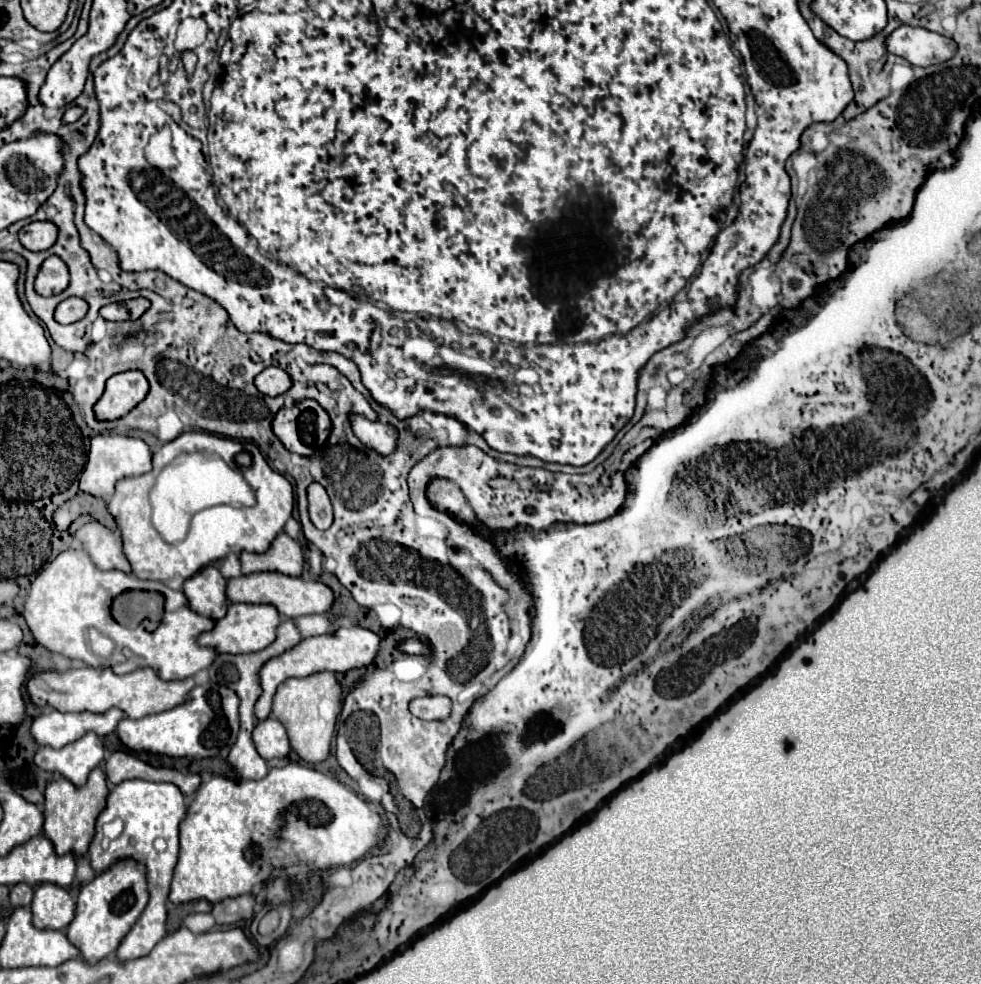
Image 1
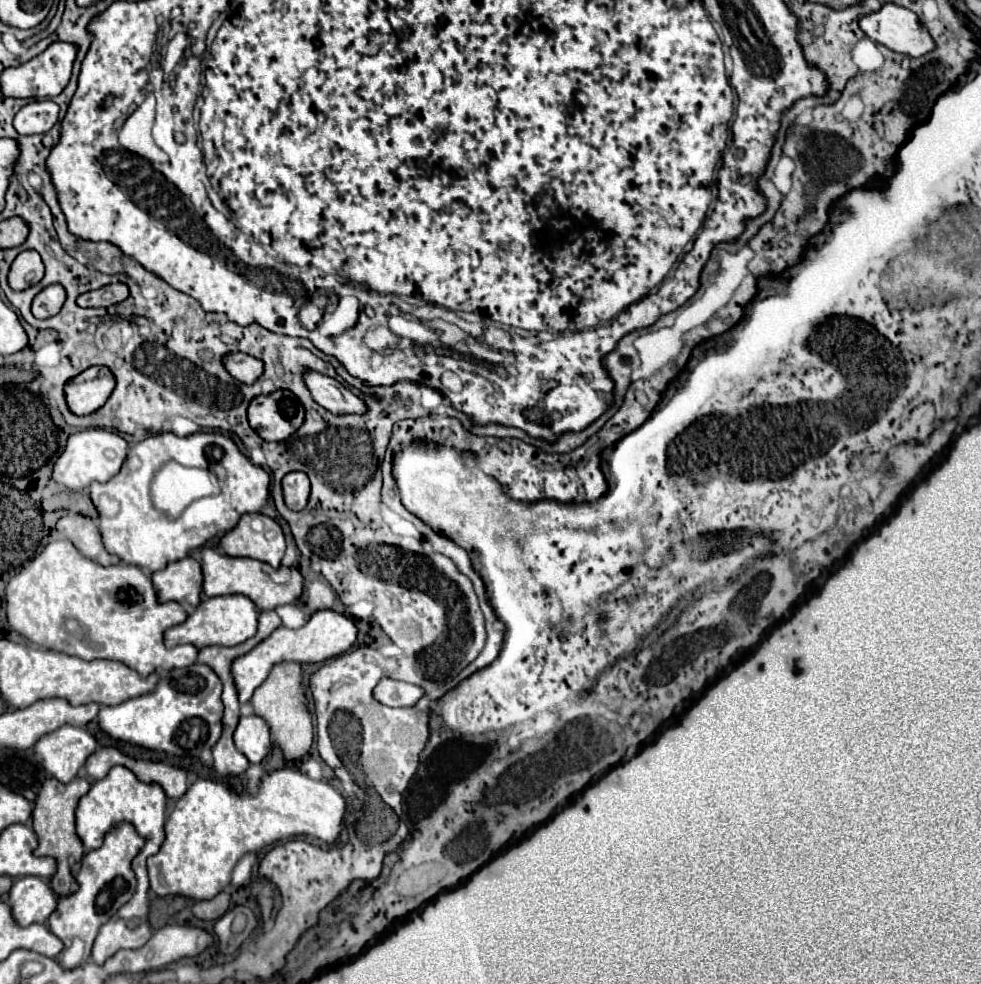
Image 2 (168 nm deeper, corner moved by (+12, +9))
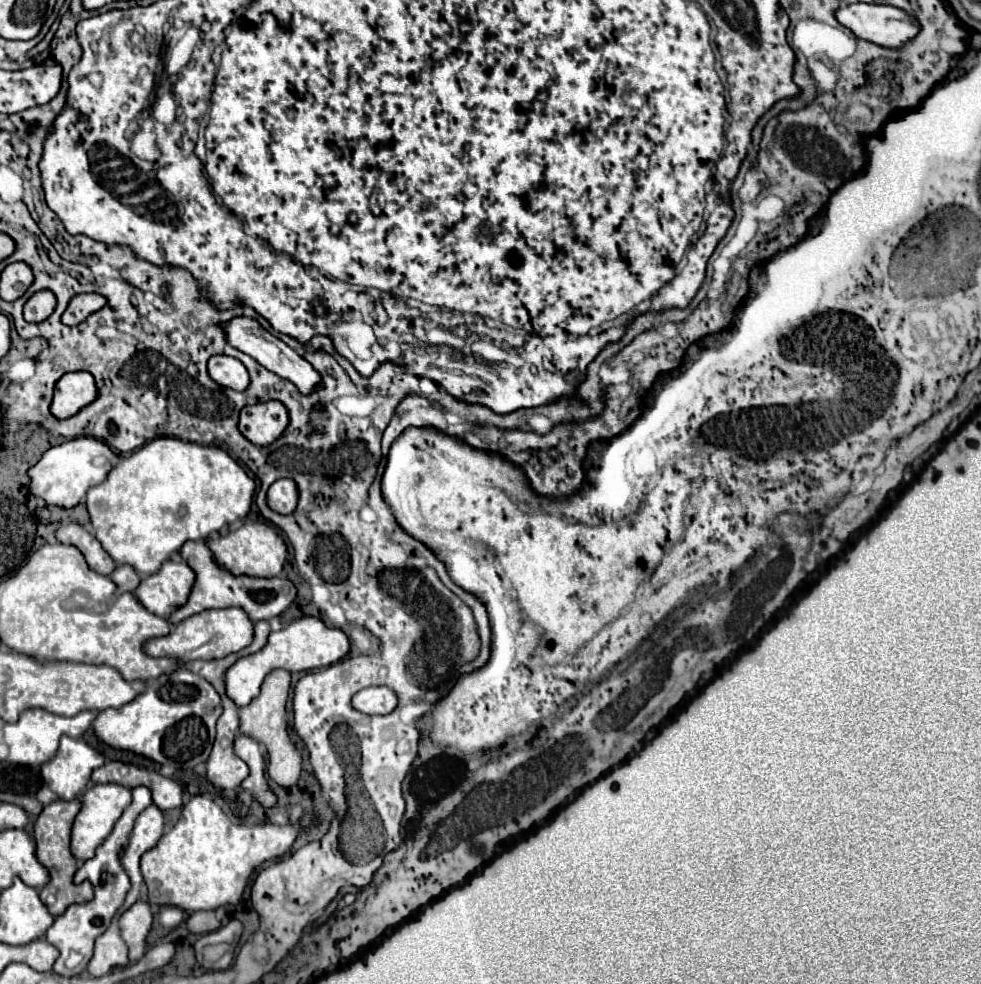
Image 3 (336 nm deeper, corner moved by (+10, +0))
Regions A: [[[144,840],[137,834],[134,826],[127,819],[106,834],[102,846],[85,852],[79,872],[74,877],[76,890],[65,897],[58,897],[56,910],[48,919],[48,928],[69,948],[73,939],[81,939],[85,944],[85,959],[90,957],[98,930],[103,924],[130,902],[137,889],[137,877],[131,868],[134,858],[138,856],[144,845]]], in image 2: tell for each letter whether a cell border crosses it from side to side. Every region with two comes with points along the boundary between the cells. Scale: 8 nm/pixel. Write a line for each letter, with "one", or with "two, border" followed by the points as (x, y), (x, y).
A: one

